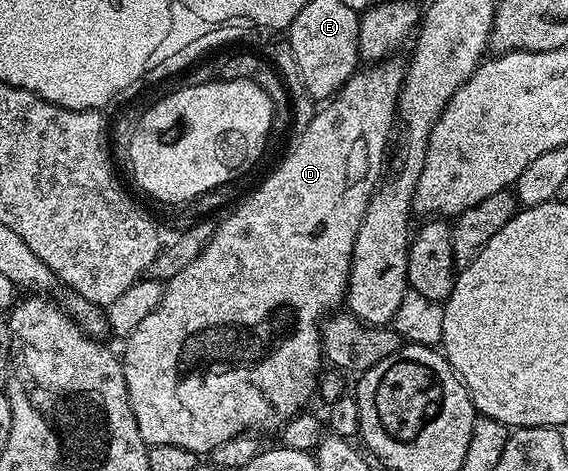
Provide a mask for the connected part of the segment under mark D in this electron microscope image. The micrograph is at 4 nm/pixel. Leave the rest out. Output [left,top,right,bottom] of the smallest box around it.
[123,59,406,455]

